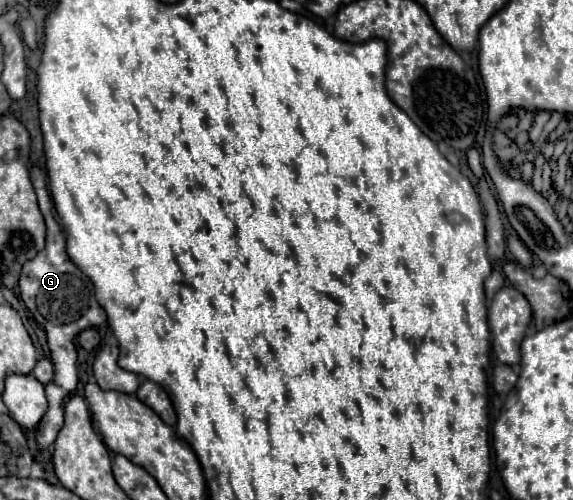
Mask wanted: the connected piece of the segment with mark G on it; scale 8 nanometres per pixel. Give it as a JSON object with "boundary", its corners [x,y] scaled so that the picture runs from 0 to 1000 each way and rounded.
{"boundary":[[[52,330],[52,358],[59,370],[59,382],[66,390],[66,414],[80,438],[80,494],[77,502],[70,502],[56,522],[49,522],[38,534],[35,546],[35,594],[45,606],[45,614],[56,622],[59,638],[77,654],[80,670],[84,670],[84,694],[87,694],[87,718],[94,726],[94,758],[91,766],[80,766],[80,798],[84,798],[84,822],[66,854],[63,866],[63,882],[70,894],[70,906],[80,902],[108,846],[112,846],[112,826],[108,826],[108,810],[115,802],[115,794],[122,794],[122,786],[133,778],[136,766],[136,750],[133,750],[133,694],[129,694],[129,674],[136,670],[136,662],[154,658],[154,654],[171,654],[185,642],[185,626],[182,618],[171,610],[168,594],[164,594],[164,570],[161,562],[126,526],[126,518],[115,506],[115,474],[108,454],[98,446],[94,426],[91,426],[91,398],[84,390],[80,378],[80,350],[66,330]]]}

